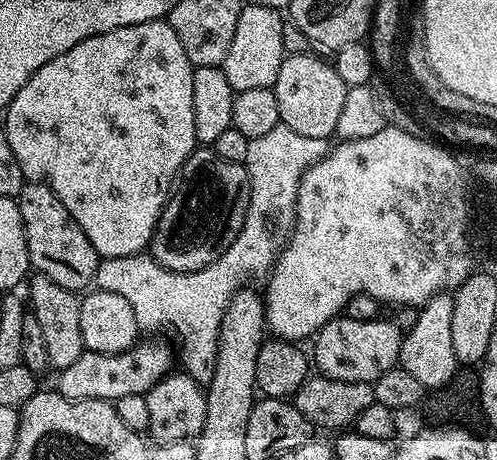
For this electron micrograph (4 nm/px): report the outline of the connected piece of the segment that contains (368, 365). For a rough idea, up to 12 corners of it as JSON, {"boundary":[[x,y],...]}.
{"boundary":[[333,318],[312,339],[323,378],[373,382],[398,365],[403,331]]}

